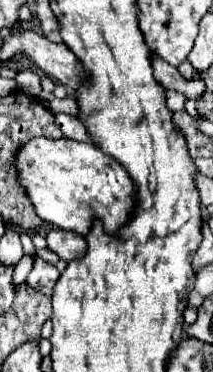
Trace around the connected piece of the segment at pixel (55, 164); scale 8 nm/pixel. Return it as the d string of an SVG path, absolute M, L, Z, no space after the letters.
M32 138L16 152L16 178L32 202L36 214L62 230L80 232L86 236L94 218L104 222L110 234L116 234L126 224L132 212L134 184L128 172L100 148L88 142L70 138Z

